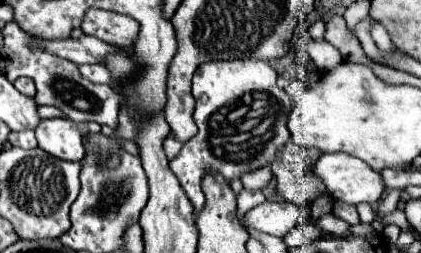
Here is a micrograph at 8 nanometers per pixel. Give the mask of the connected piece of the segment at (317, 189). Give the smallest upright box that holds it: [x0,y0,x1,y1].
[272,146,326,206]

